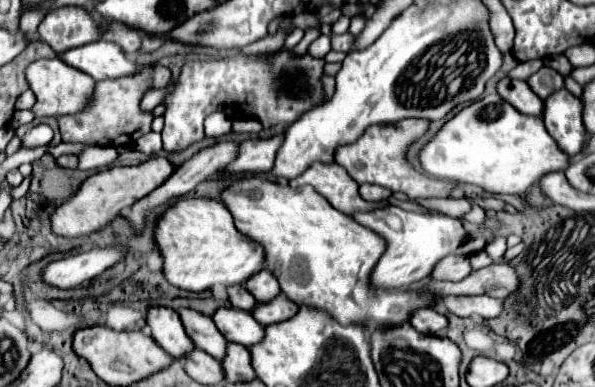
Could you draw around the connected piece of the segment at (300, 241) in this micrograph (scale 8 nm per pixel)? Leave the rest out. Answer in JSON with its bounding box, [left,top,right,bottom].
[221,175,519,327]

